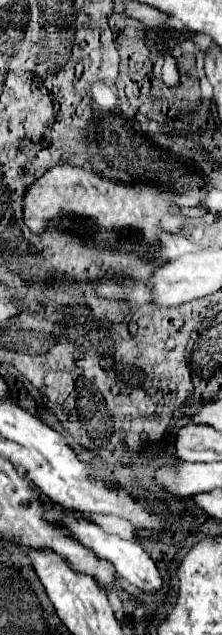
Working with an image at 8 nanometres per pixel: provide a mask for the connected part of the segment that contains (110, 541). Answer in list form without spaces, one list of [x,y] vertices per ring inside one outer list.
[[[48,505],[46,519],[48,519],[48,521],[62,523],[64,527],[68,527],[68,531],[72,533],[74,539],[78,539],[82,545],[86,545],[86,547],[88,547],[90,551],[94,551],[98,557],[108,559],[108,561],[114,565],[118,577],[126,579],[126,581],[128,581],[130,585],[134,585],[136,589],[140,589],[140,591],[144,591],[144,593],[158,593],[158,591],[162,589],[162,575],[160,575],[158,565],[154,563],[154,559],[152,559],[136,541],[132,541],[132,539],[122,539],[122,537],[118,537],[118,535],[110,535],[110,533],[102,531],[100,525],[90,523],[88,519],[76,519],[76,517],[72,517],[72,515],[64,515],[64,513],[60,513],[58,507],[54,507],[54,505]]]

